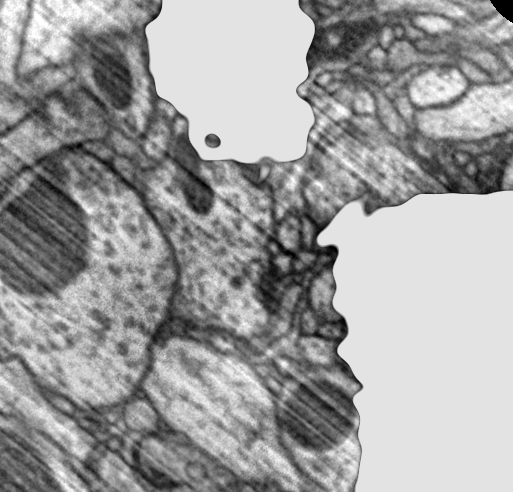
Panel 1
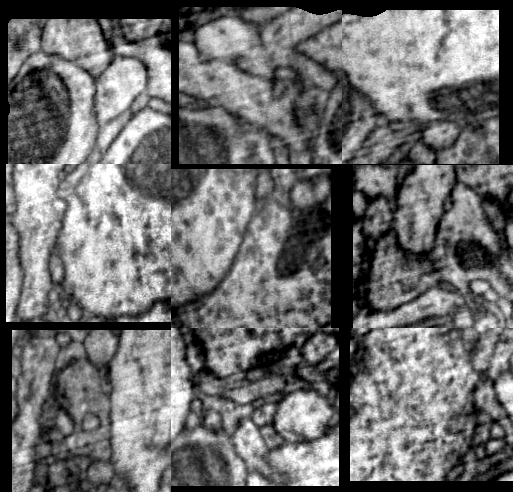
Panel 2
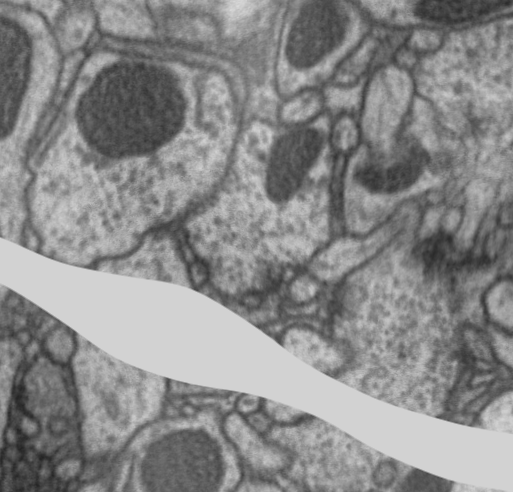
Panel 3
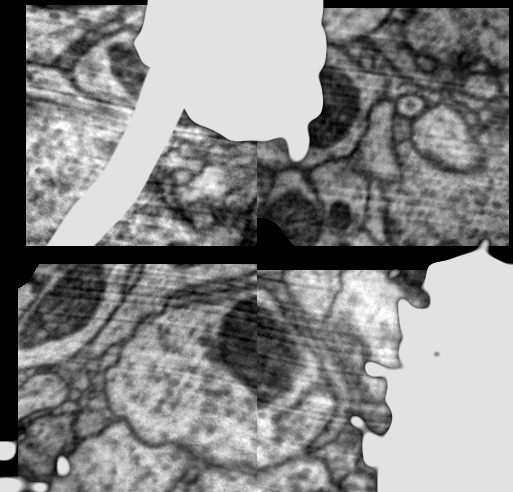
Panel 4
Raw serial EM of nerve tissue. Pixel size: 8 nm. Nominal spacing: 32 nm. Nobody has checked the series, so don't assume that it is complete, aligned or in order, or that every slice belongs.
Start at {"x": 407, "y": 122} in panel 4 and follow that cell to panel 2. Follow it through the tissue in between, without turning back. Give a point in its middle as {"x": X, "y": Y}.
{"x": 272, "y": 440}

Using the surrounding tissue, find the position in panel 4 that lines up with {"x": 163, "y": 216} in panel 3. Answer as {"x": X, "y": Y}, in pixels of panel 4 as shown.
{"x": 199, "y": 447}

